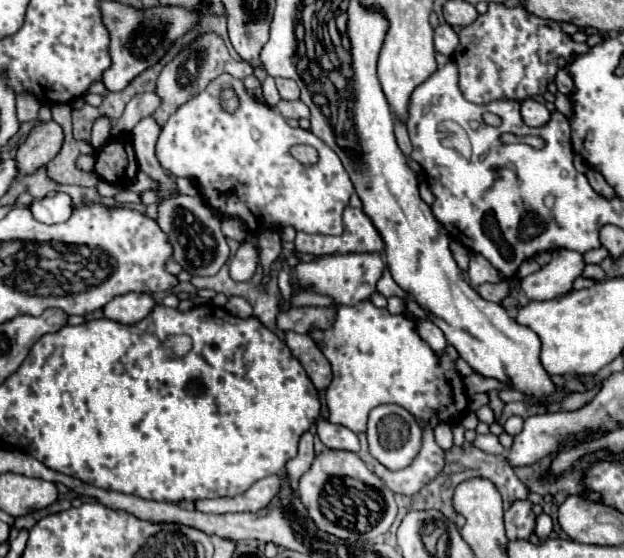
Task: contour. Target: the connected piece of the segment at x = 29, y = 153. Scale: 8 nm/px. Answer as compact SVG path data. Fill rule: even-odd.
M42 122L38 124L28 140L18 148L16 152L16 166L20 176L28 176L38 172L38 168L46 166L58 152L62 146L64 134L62 134L62 126L56 122Z

